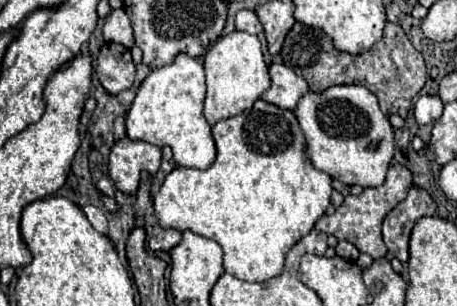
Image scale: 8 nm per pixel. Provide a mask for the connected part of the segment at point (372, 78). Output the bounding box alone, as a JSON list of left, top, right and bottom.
[280,22,426,118]

